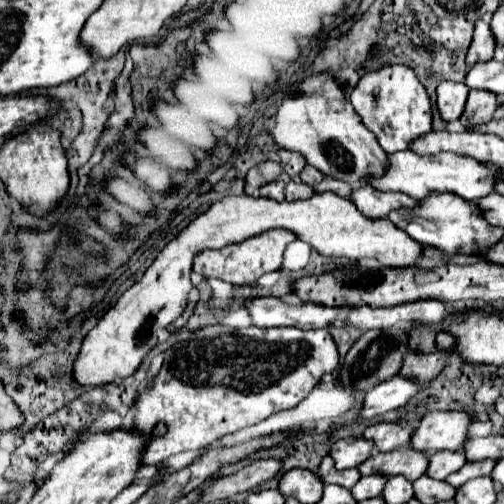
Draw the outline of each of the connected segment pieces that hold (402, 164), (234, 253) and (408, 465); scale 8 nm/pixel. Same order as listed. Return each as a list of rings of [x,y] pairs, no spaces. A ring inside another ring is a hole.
[[[402,150],[388,154],[390,166],[386,166],[386,174],[382,178],[366,178],[368,186],[374,186],[376,190],[394,190],[410,194],[412,198],[424,198],[430,190],[434,192],[450,192],[456,194],[468,202],[476,202],[478,198],[484,198],[492,192],[492,184],[496,182],[496,168],[480,164],[466,156],[456,156],[452,152],[440,152],[436,156],[420,156],[412,150]]]
[[[268,230],[258,234],[258,238],[248,238],[246,242],[226,246],[222,250],[204,250],[194,258],[194,272],[204,278],[220,278],[238,286],[254,284],[262,274],[274,272],[282,266],[282,252],[292,240],[296,240],[296,234],[290,234],[290,230]]]
[[[410,446],[398,448],[394,452],[376,452],[360,468],[362,476],[368,474],[386,474],[386,476],[406,476],[410,482],[420,478],[428,470],[428,454],[414,450]]]

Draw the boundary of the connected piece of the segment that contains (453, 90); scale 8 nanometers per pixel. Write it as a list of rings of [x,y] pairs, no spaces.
[[[442,82],[438,86],[436,106],[438,106],[444,122],[452,122],[452,120],[460,118],[460,114],[464,110],[464,102],[468,98],[468,92],[470,92],[470,88],[460,82]]]

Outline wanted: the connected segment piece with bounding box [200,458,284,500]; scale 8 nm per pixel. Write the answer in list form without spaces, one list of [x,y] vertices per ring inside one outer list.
[[[262,458],[262,460],[254,460],[252,464],[248,464],[244,470],[216,480],[212,486],[206,488],[206,492],[202,494],[200,500],[224,500],[230,498],[238,492],[246,492],[256,488],[258,484],[272,480],[280,470],[282,470],[284,462],[280,458]]]

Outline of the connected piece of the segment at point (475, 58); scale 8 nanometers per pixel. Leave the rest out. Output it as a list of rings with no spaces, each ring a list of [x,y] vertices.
[[[478,20],[476,30],[474,30],[474,38],[472,38],[472,44],[470,44],[470,50],[466,56],[466,64],[474,66],[478,62],[492,60],[494,48],[496,48],[496,42],[494,42],[494,36],[490,32],[490,26],[484,20]]]

